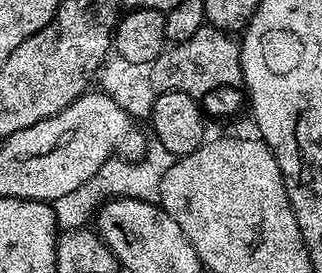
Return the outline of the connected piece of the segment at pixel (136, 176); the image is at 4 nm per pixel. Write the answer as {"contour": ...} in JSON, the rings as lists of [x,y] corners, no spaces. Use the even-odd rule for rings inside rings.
{"contour":[[[157,142],[151,143],[147,147],[142,159],[127,160],[125,158],[115,158],[104,162],[80,190],[72,190],[72,194],[64,194],[64,198],[56,198],[52,201],[54,217],[59,229],[84,228],[87,227],[86,220],[95,215],[95,212],[108,200],[115,198],[129,198],[131,200],[146,200],[150,204],[158,204],[160,194],[160,182],[164,174],[175,162],[175,157],[164,150]]]}

